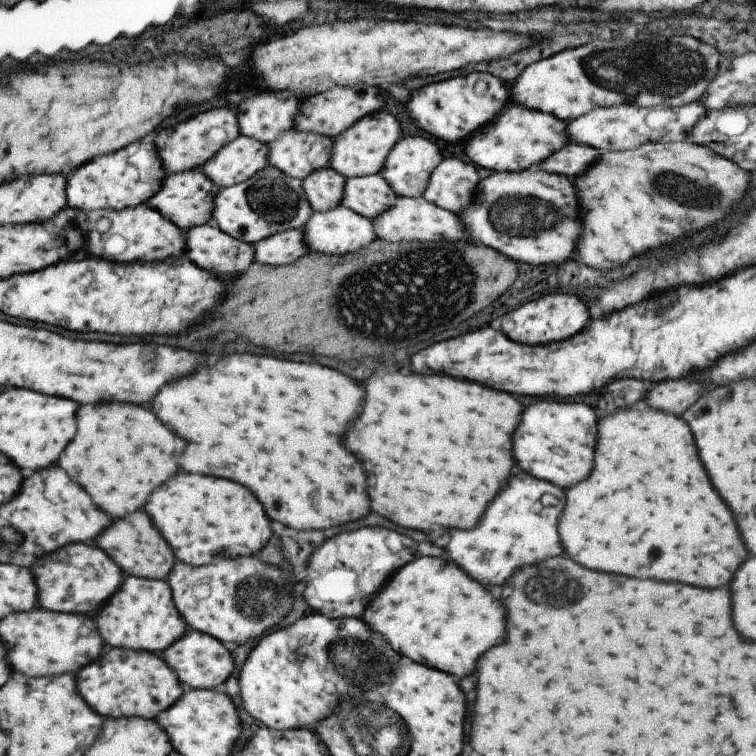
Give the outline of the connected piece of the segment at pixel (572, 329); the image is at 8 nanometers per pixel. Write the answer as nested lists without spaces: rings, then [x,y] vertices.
[[[578,292],[548,293],[528,301],[520,305],[506,314],[502,318],[502,332],[514,340],[514,342],[522,342],[522,344],[530,344],[530,346],[538,346],[558,342],[562,338],[568,338],[582,329],[586,329],[586,324],[591,320],[589,307],[586,299]]]

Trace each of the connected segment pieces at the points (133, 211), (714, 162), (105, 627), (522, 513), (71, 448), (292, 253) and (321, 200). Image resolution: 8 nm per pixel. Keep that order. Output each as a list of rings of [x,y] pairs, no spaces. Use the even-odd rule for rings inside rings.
[[[146,203],[135,207],[126,207],[119,211],[98,209],[93,212],[80,211],[75,219],[75,225],[85,234],[85,244],[94,256],[116,260],[116,262],[162,262],[169,258],[184,256],[187,232],[177,224],[162,216],[158,209]],[[100,218],[110,220],[110,228],[100,233],[96,222]]]
[[[687,141],[646,143],[628,152],[607,151],[597,161],[594,160],[592,172],[588,170],[571,178],[578,188],[578,196],[582,196],[584,208],[582,240],[578,240],[580,262],[593,269],[613,271],[616,266],[626,264],[648,250],[668,246],[684,236],[722,222],[744,198],[746,188],[750,188],[750,176],[746,174],[748,172],[734,161],[716,155],[711,148]]]
[[[126,576],[117,592],[100,606],[94,620],[106,646],[162,654],[179,638],[189,624],[175,605],[171,586],[166,579]]]
[[[524,472],[512,476],[508,488],[504,488],[496,496],[496,502],[490,504],[482,524],[476,530],[472,532],[452,530],[452,538],[446,546],[450,560],[454,560],[464,572],[474,576],[474,580],[484,580],[480,584],[500,586],[514,574],[516,568],[538,564],[550,556],[558,554],[562,556],[564,548],[556,528],[564,508],[564,498],[566,498],[564,490],[550,482],[538,480]],[[544,494],[552,494],[554,498],[558,498],[558,505],[544,506],[542,504]]]
[[[130,404],[82,406],[78,410],[78,434],[58,460],[70,480],[86,488],[92,502],[112,518],[142,510],[150,492],[178,470],[182,436],[170,432],[154,414],[144,412],[150,410]]]
[[[290,229],[258,241],[255,262],[271,267],[292,264],[310,252],[302,229]]]
[[[332,168],[314,171],[302,184],[309,203],[316,213],[342,206],[347,178]]]

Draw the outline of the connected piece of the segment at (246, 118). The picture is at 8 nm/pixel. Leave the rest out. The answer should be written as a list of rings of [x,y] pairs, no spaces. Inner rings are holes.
[[[264,92],[244,100],[235,113],[241,134],[263,143],[276,140],[295,128],[300,103],[296,96],[286,96],[286,92]]]

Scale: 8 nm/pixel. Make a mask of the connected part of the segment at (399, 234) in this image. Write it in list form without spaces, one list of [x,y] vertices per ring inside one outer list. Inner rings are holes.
[[[398,197],[394,206],[373,220],[378,239],[386,242],[401,243],[402,241],[418,241],[429,243],[432,241],[449,240],[453,243],[466,241],[469,236],[465,233],[465,226],[457,213],[440,208],[422,197]]]

